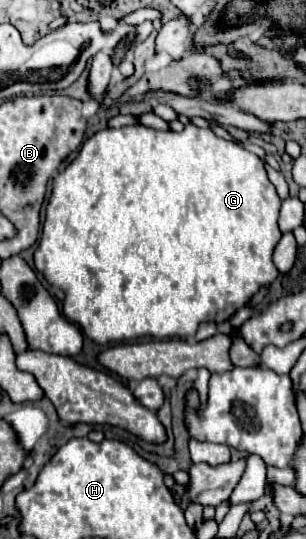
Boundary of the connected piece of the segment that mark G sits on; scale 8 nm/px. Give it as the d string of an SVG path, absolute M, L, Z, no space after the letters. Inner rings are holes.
M142 124L124 126L118 130L106 128L96 132L92 138L88 138L82 144L78 156L54 178L54 190L46 210L42 236L34 252L34 264L36 270L52 286L64 290L66 294L62 306L64 316L76 326L80 326L82 332L98 344L126 342L142 336L192 338L196 334L198 324L202 322L218 324L230 320L238 308L248 304L248 300L260 290L260 286L276 280L278 270L272 262L272 254L282 236L278 230L278 212L280 212L280 198L276 194L276 188L266 176L262 160L238 144L218 138L212 130L204 130L194 124L188 124L182 132L172 132L172 130L162 132L162 130L146 128Z

